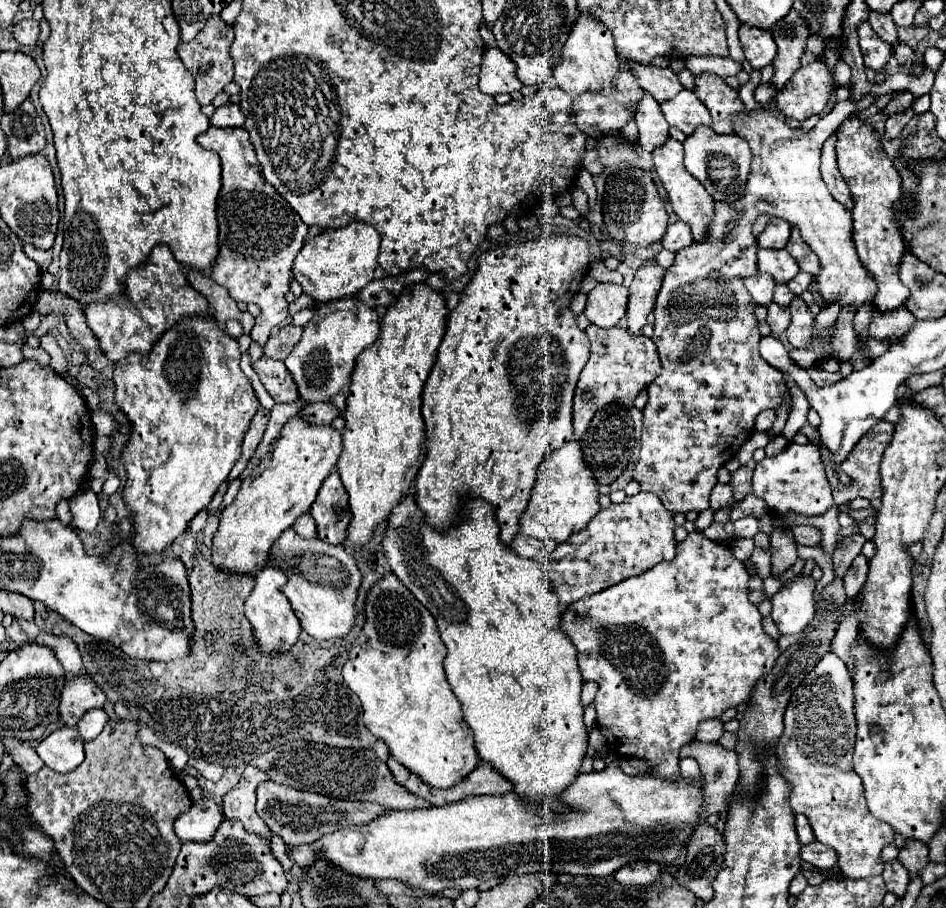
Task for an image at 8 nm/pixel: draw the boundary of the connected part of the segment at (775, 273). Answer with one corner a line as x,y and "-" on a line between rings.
758,249
758,269
770,273
776,283
788,283
800,269
784,249

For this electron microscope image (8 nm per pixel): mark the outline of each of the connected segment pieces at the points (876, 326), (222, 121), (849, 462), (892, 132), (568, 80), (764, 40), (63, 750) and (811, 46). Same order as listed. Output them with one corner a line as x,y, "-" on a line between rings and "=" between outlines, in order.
900,307
898,311
890,311
890,313
876,311
870,323
870,335
874,339
890,337
892,343
896,343
914,327
914,323
916,323
916,317
906,307
=
226,103
226,105
222,105
214,111
214,115
210,117
210,123
214,127
242,127
244,125
244,115
242,115
238,105
=
878,421
878,425
874,429
870,429
856,445
856,449
850,453
850,457
838,467
840,471
844,471
852,483
850,485
842,485
838,481
838,477
834,475
836,473
836,467
830,463
830,455
826,455
826,449
820,449
822,453
822,459
824,459
824,467
826,467
826,475
828,475
828,481
830,481
830,487
832,487
832,497
834,497
834,503
838,507
842,505
848,505
852,499
858,499
858,497
864,497
864,499
876,499
882,495
882,487
880,487
880,459
884,455
884,449
890,445
892,441
892,435
894,435
894,425
892,423
886,423
886,421
=
908,109
908,111
904,111
904,113
892,115
892,117
886,121
886,137
888,137
888,139
896,139
896,137
902,133
904,125
906,125
912,117
914,117
914,109
=
580,13
562,49
562,59
558,61
558,67
554,67
554,75
558,87
564,89
572,99
586,91
608,95
610,91
614,91
614,75
618,73
618,65
620,57
614,49
612,33
604,27
602,21
598,21
598,17
590,13
=
740,25
738,37
740,37
740,43
742,43
744,55
754,69
762,69
762,67
766,67
774,61
774,57
778,53
778,47
776,47
774,37
770,35
770,31
=
62,727
38,745
38,755
46,767
68,773
84,761
84,739
76,727
=
810,35
808,37
808,47
806,51
818,55
818,59
822,59
822,53
824,53
824,39
820,35

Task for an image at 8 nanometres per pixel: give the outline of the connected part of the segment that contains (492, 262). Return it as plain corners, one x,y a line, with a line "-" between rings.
542,235
538,239
530,239
524,243
498,245
494,249
488,249
478,255
478,269
474,273
474,277
470,279
470,283
464,287
458,307
448,317
446,335
438,347
436,363
434,363
434,367
428,375
428,381
424,385
424,391
422,391
422,417
426,423
428,453
426,453
426,459
416,477
416,501
418,501
420,509
426,513
426,519
434,529
438,527
440,531
444,531
458,519
458,507
460,507
462,499
482,497
496,511
496,519
500,523
500,539
510,545
514,535
518,533
518,521
528,505
530,491
536,481
540,463
544,461
544,457
550,451
554,451
554,449
562,447
566,441
574,439
572,397
574,397
578,375
590,357
590,341
586,339
586,333
582,329
578,329
576,315
570,311
570,301
580,291
580,283
588,273
588,265
590,265
588,241
584,241
582,237
568,237
568,235

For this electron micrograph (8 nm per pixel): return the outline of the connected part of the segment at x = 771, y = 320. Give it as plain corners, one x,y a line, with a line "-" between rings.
770,303
770,305
768,305
766,323
770,325
772,331
784,333
784,331
788,329
788,323
790,323
790,311
788,311
788,307
782,307
782,305
778,305
778,303

